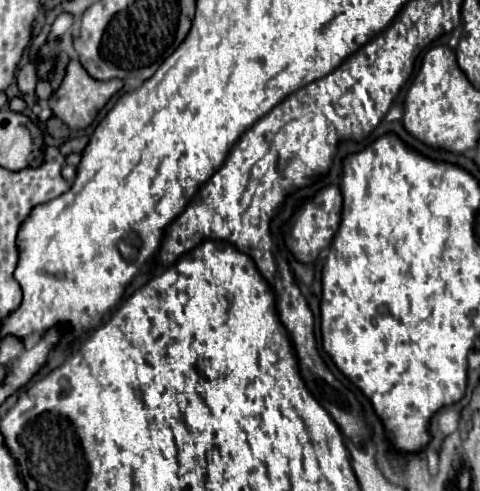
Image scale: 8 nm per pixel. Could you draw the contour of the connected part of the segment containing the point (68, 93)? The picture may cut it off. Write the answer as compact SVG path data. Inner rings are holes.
M71 61L67 67L67 75L65 81L61 83L61 87L57 89L57 93L49 99L49 107L53 109L55 117L63 119L71 129L85 129L89 127L95 117L99 115L99 111L107 105L107 101L123 87L121 79L109 79L109 81L97 81L93 79L79 61ZM99 95L101 95L101 105L99 105Z

